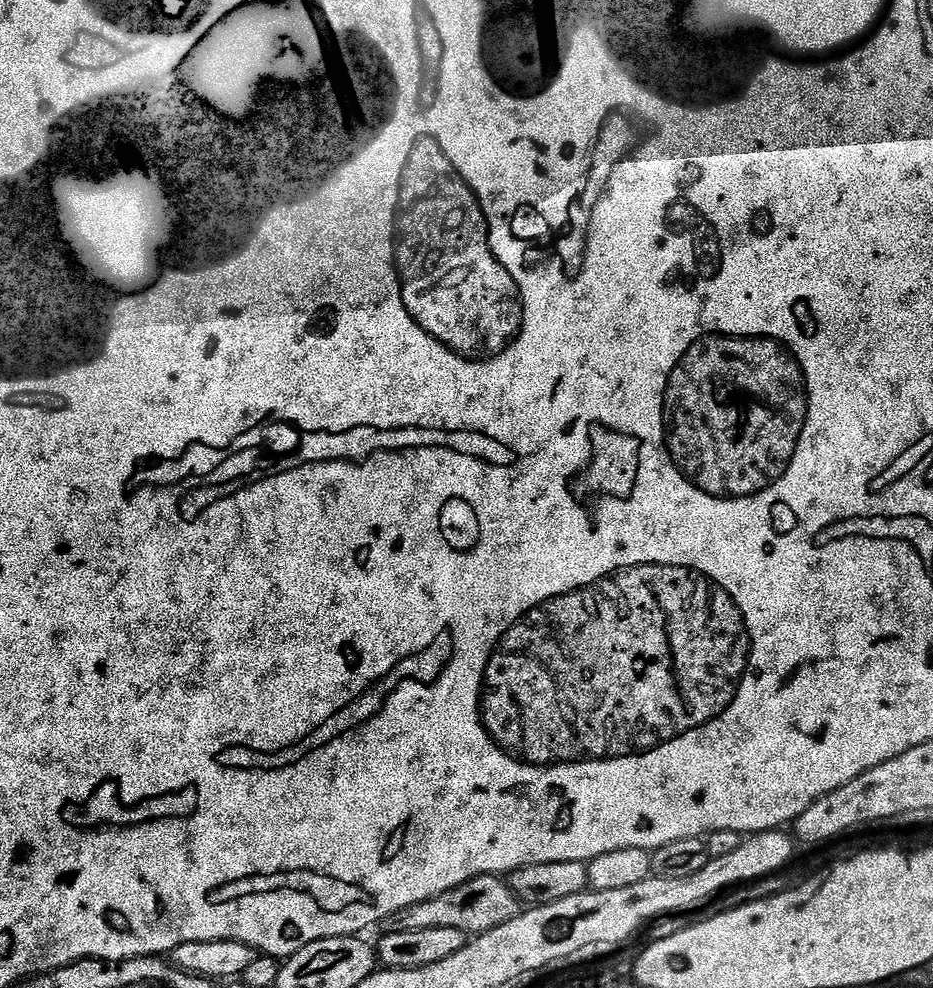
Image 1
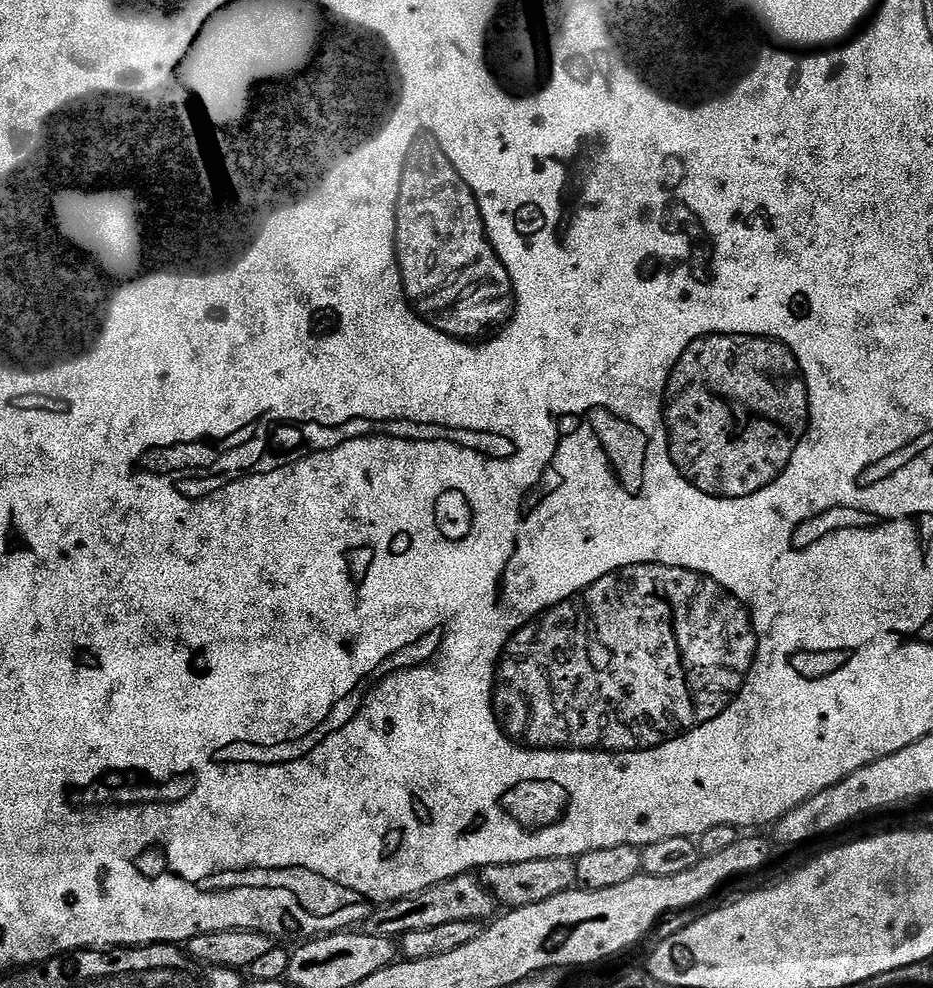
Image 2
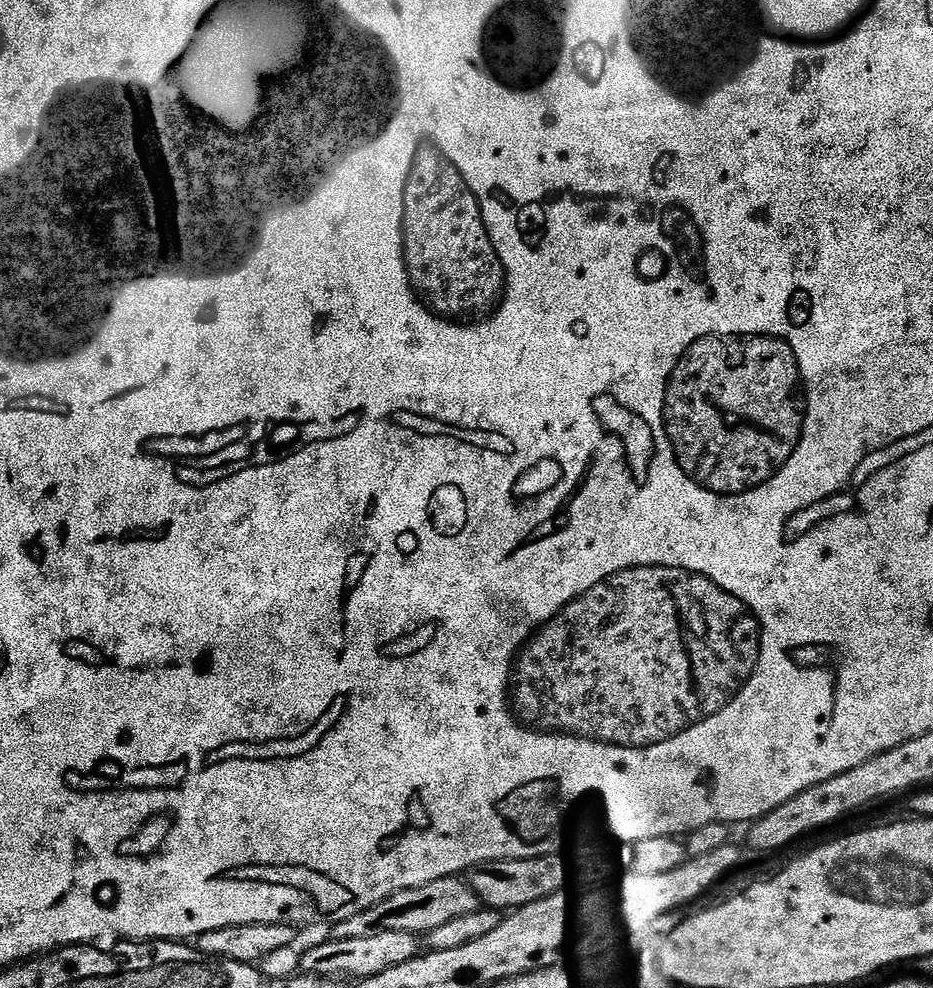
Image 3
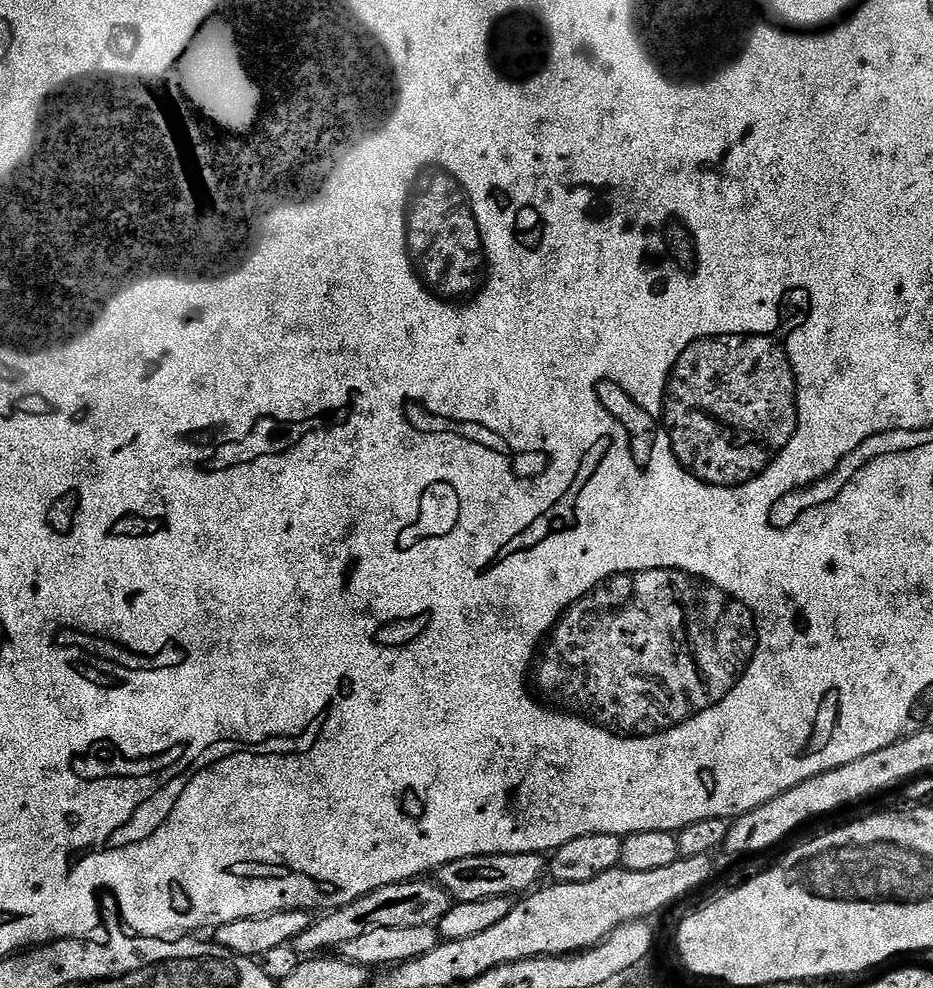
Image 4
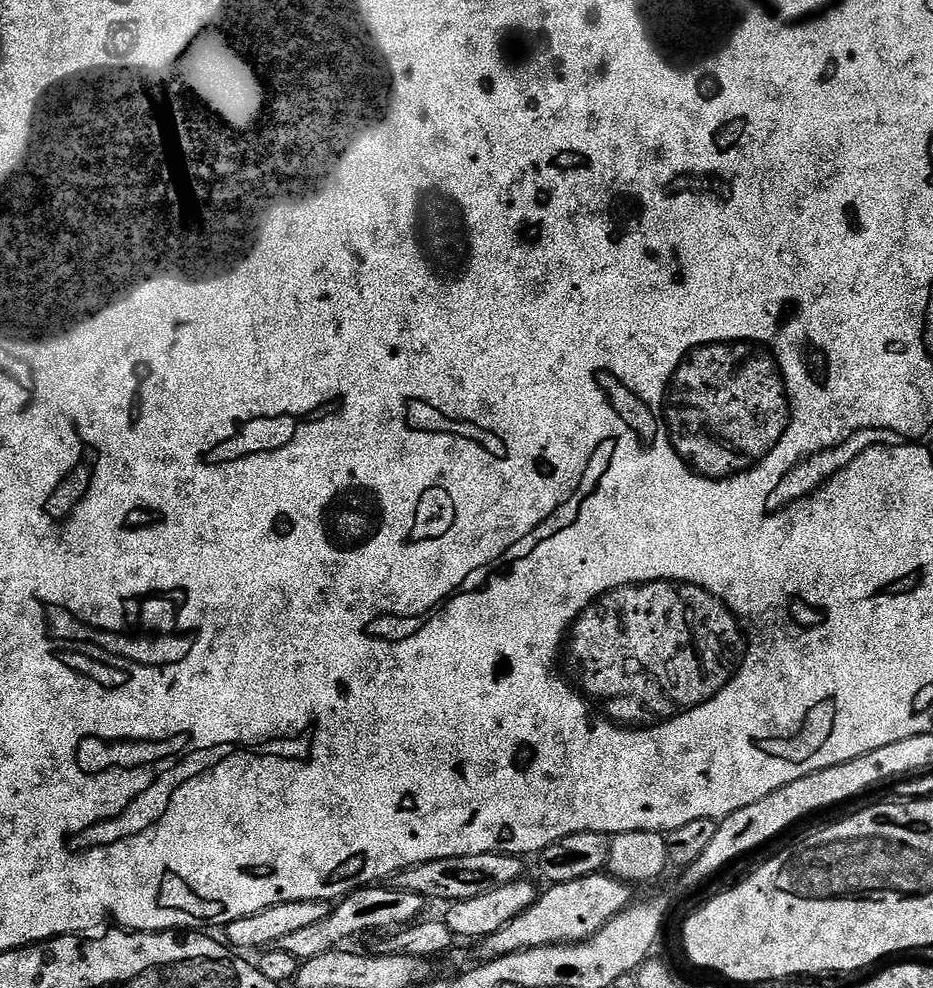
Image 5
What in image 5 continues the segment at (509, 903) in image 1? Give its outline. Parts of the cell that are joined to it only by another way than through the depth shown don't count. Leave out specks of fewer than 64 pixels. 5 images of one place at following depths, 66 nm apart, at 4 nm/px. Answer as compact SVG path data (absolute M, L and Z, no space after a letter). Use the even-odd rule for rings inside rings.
M365 885L348 893L332 909L330 915L321 920L321 922L311 923L305 929L295 933L286 934L285 938L280 938L277 947L287 953L294 954L301 962L309 960L312 957L321 956L324 953L333 951L339 947L344 940L348 940L358 934L370 930L390 930L401 928L418 920L425 912L424 908L428 906L428 901L420 894L414 894L413 891L402 891L394 886L389 888L385 885Z

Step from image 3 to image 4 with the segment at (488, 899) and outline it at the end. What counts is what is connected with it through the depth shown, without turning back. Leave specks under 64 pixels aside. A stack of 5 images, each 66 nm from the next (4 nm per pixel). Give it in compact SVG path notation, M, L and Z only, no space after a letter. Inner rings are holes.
M541 853L530 854L494 854L493 856L475 856L458 858L458 862L446 862L446 866L436 869L435 883L441 884L455 903L482 902L486 898L520 898L531 893L546 876L546 860Z

